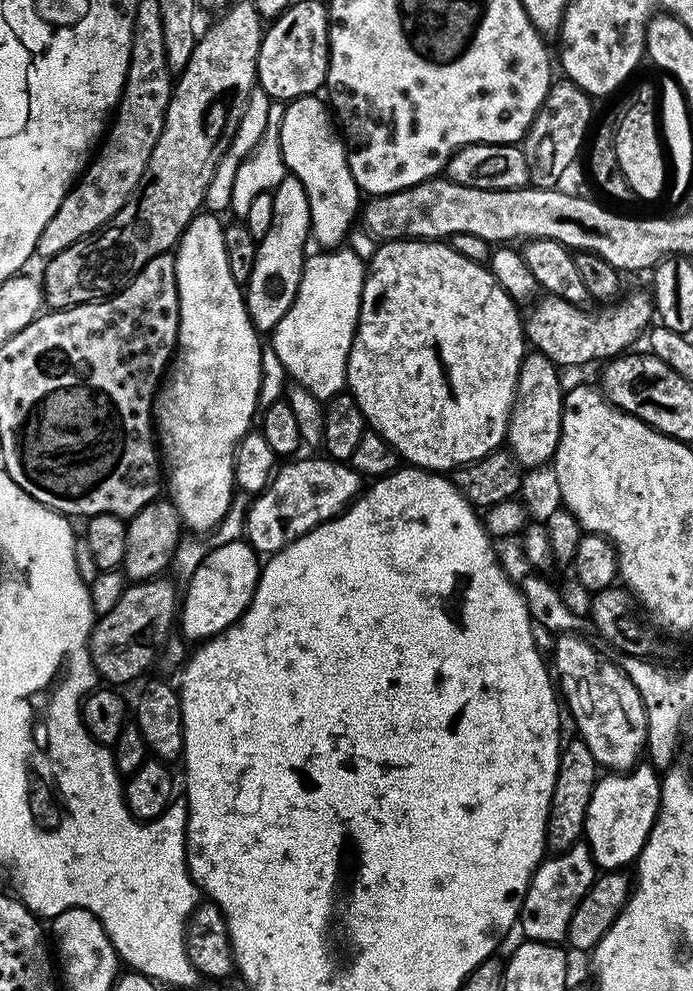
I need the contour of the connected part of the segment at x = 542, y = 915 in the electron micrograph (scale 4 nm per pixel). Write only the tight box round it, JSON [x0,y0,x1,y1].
[518,842,598,944]

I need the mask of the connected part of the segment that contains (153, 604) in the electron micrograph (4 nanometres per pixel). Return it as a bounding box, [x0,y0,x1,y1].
[88,578,178,686]

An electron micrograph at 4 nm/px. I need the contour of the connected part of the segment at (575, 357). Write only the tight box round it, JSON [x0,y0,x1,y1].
[526,291,654,366]

